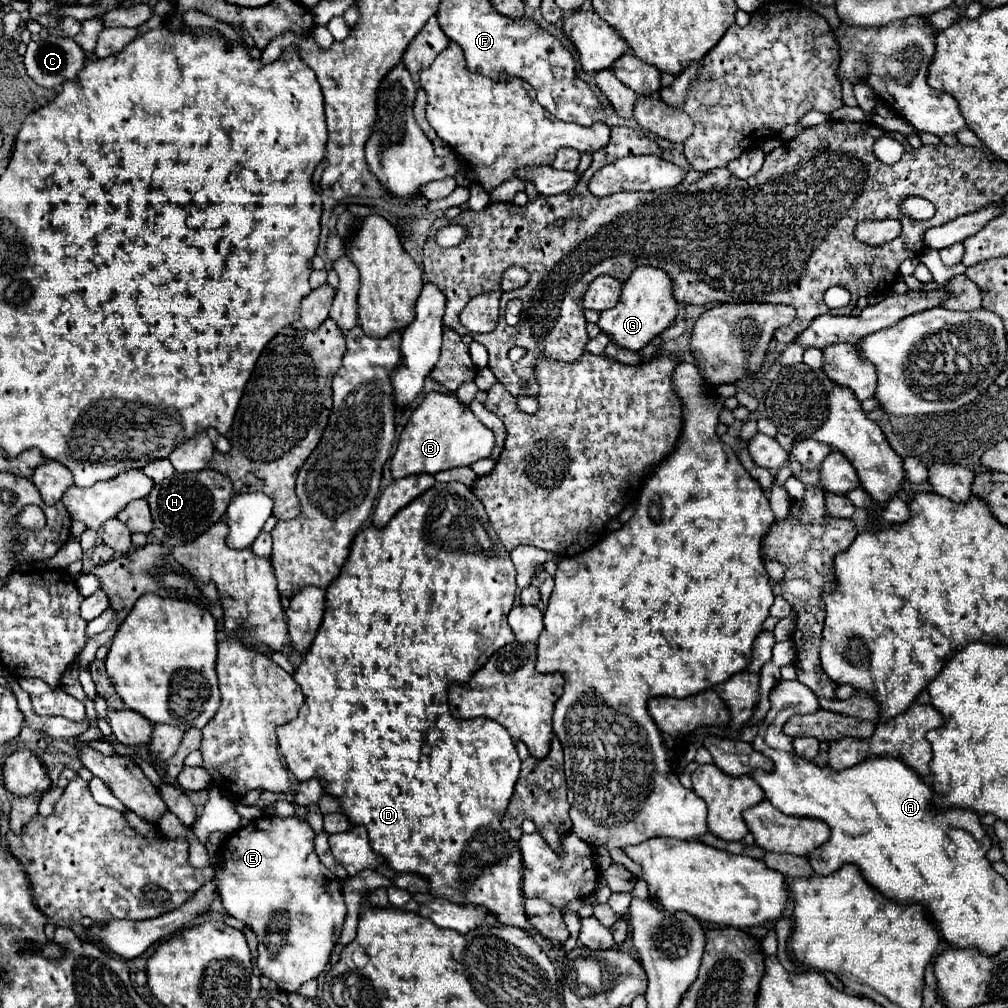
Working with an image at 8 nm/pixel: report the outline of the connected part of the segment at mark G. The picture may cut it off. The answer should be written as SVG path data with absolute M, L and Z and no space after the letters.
M638 267L630 279L622 285L620 301L614 309L600 313L598 327L610 337L610 341L622 349L640 351L652 339L656 339L666 327L674 323L678 315L678 303L672 297L672 281L668 273L654 267Z

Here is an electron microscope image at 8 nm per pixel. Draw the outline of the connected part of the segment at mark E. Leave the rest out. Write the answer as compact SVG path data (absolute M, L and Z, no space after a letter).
M272 815L248 823L244 829L232 833L220 847L222 863L216 871L216 883L224 909L228 915L252 927L258 937L258 969L286 993L298 991L302 983L316 979L326 969L347 913L340 881L328 873L314 853L314 835L312 827L298 817Z

